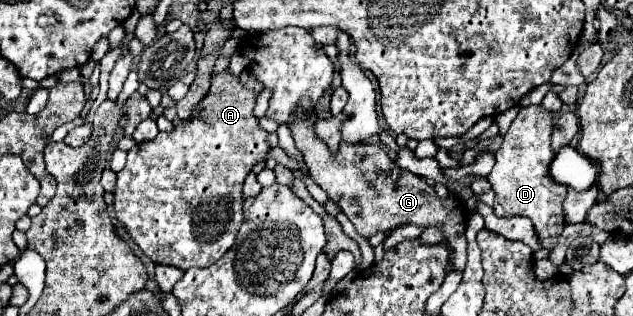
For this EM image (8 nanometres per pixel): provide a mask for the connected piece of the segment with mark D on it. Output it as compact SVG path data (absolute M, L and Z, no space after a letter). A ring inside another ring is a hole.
M541 105L523 107L515 121L511 123L509 131L503 135L503 145L495 155L495 167L489 173L489 183L495 191L495 213L513 217L523 215L533 221L533 227L537 231L539 241L545 249L553 249L557 239L563 231L563 209L561 203L565 199L567 187L561 187L559 183L553 183L547 167L551 163L551 157L555 155L549 147L549 135L553 131L553 117L547 109Z

